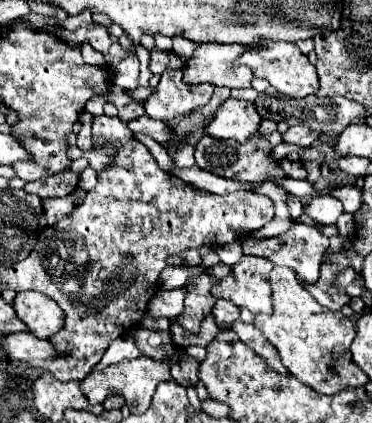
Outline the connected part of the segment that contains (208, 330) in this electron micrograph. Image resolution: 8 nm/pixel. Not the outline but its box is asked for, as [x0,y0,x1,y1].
[192,314,224,346]

